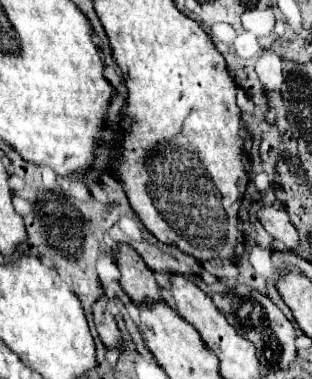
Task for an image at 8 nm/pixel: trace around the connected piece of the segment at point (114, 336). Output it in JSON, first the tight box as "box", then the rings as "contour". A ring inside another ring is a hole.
{"box":[94,296,122,352],"contour":[[[106,296],[100,298],[100,300],[94,304],[96,330],[98,330],[100,340],[102,340],[106,346],[122,352],[122,334],[120,334],[120,330],[118,330],[118,324],[116,324],[114,316],[108,312],[106,304],[108,304],[108,298],[106,298]]]}

